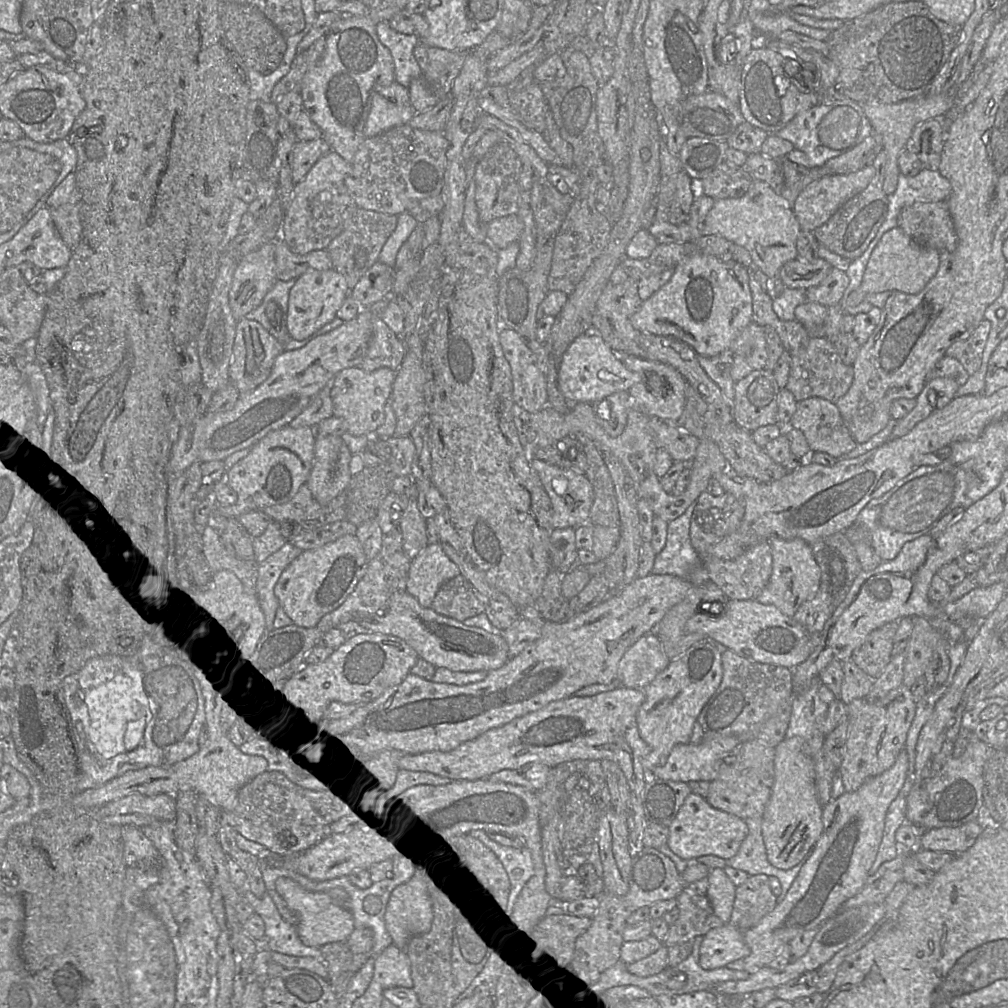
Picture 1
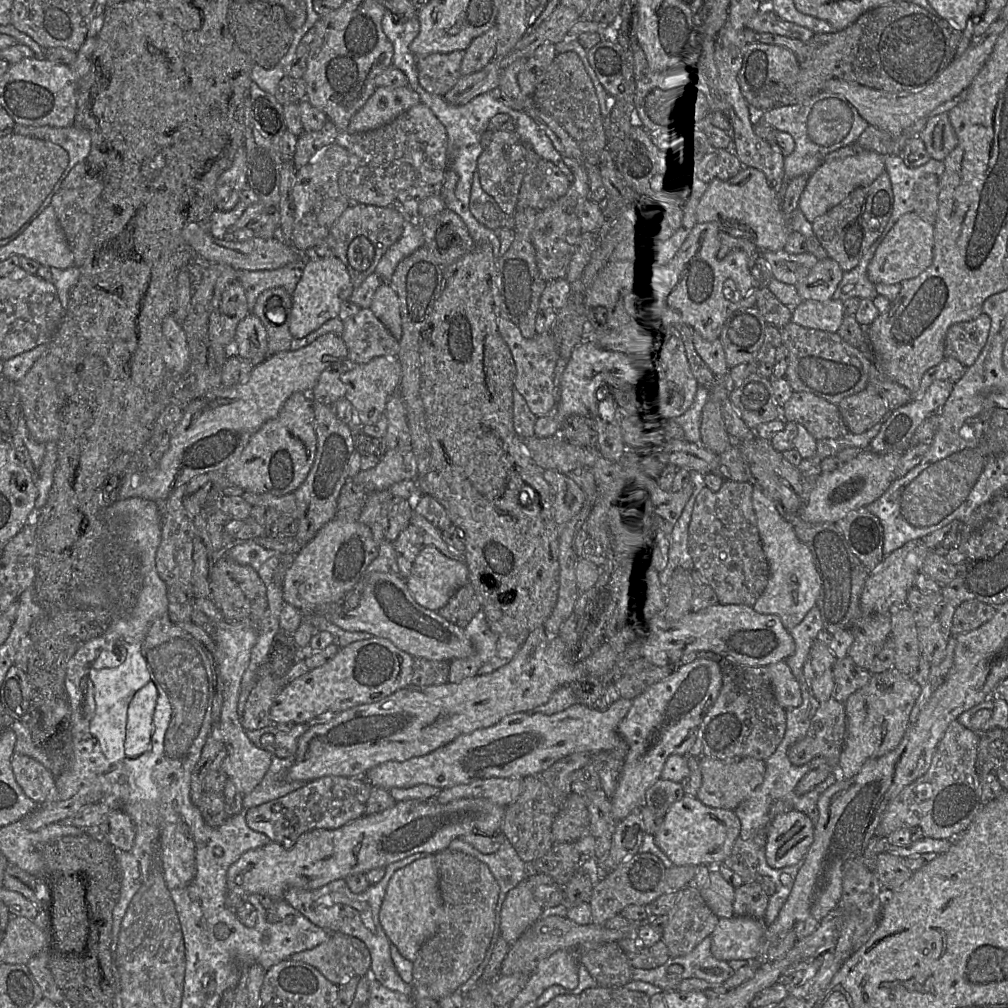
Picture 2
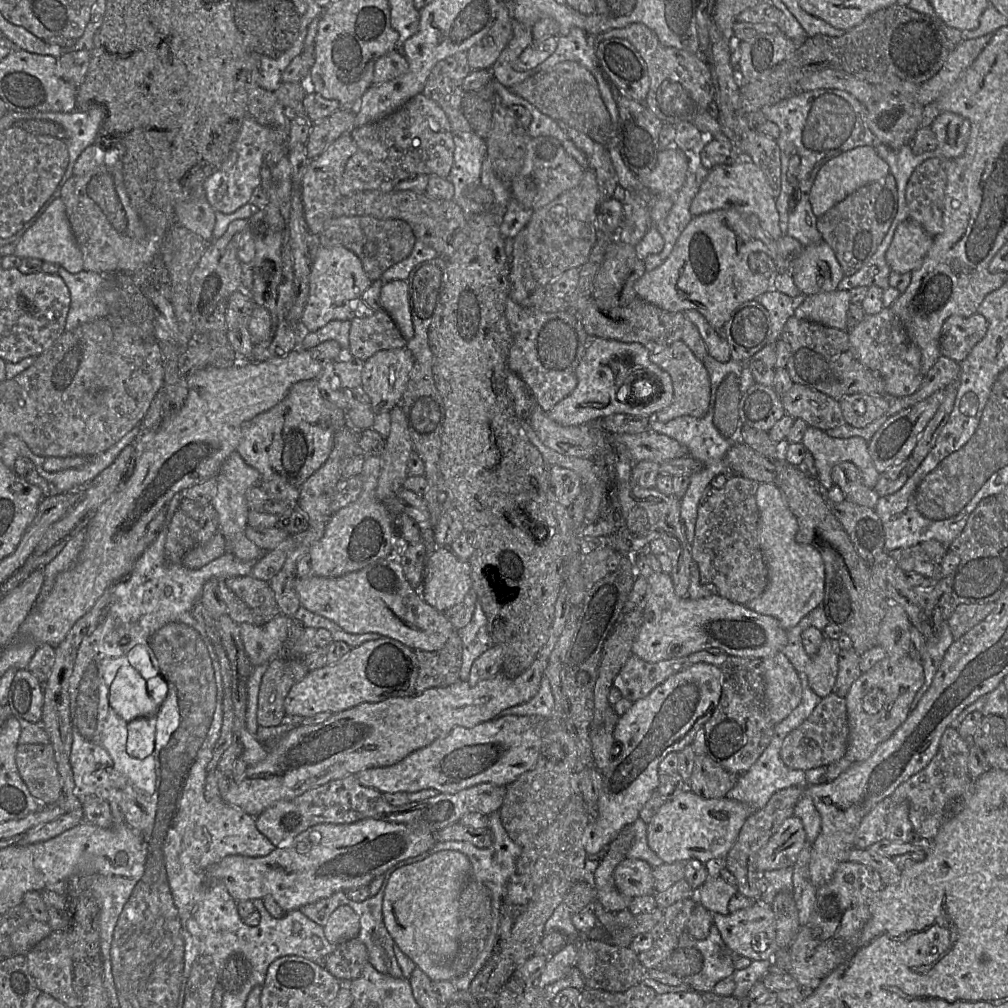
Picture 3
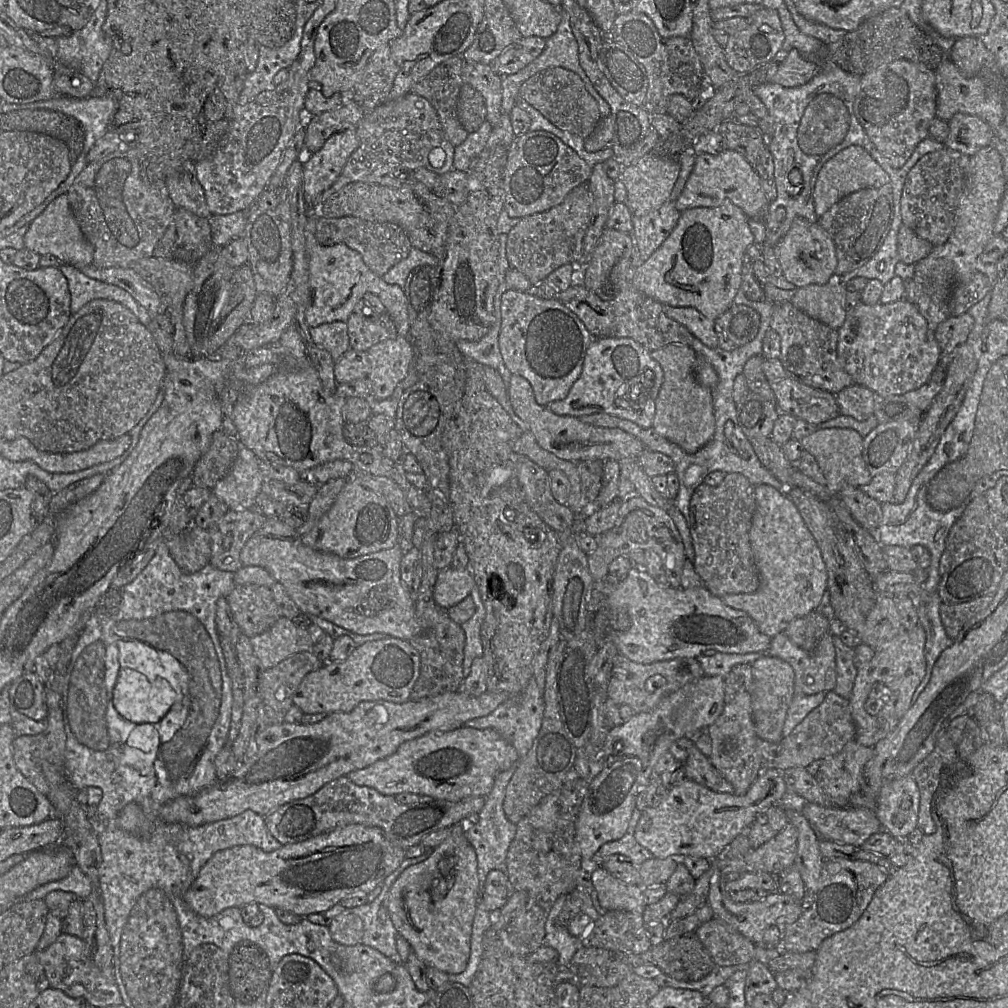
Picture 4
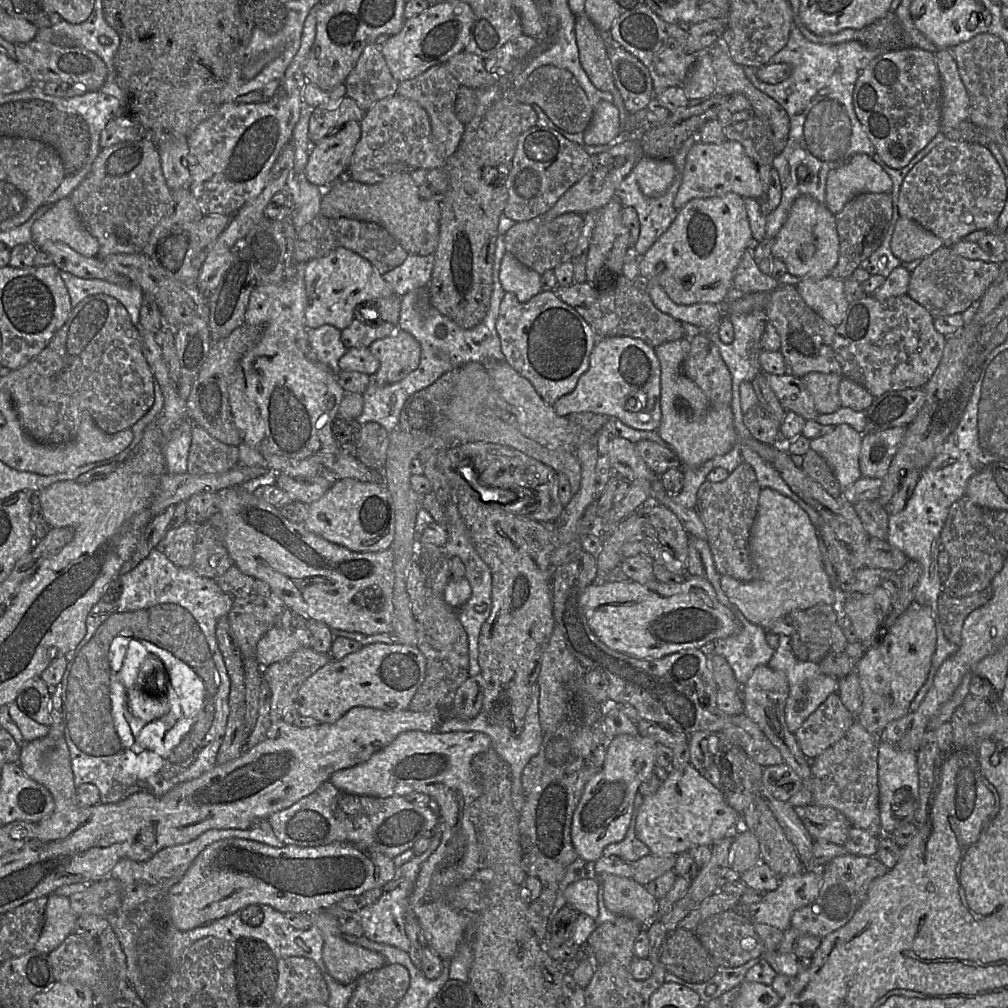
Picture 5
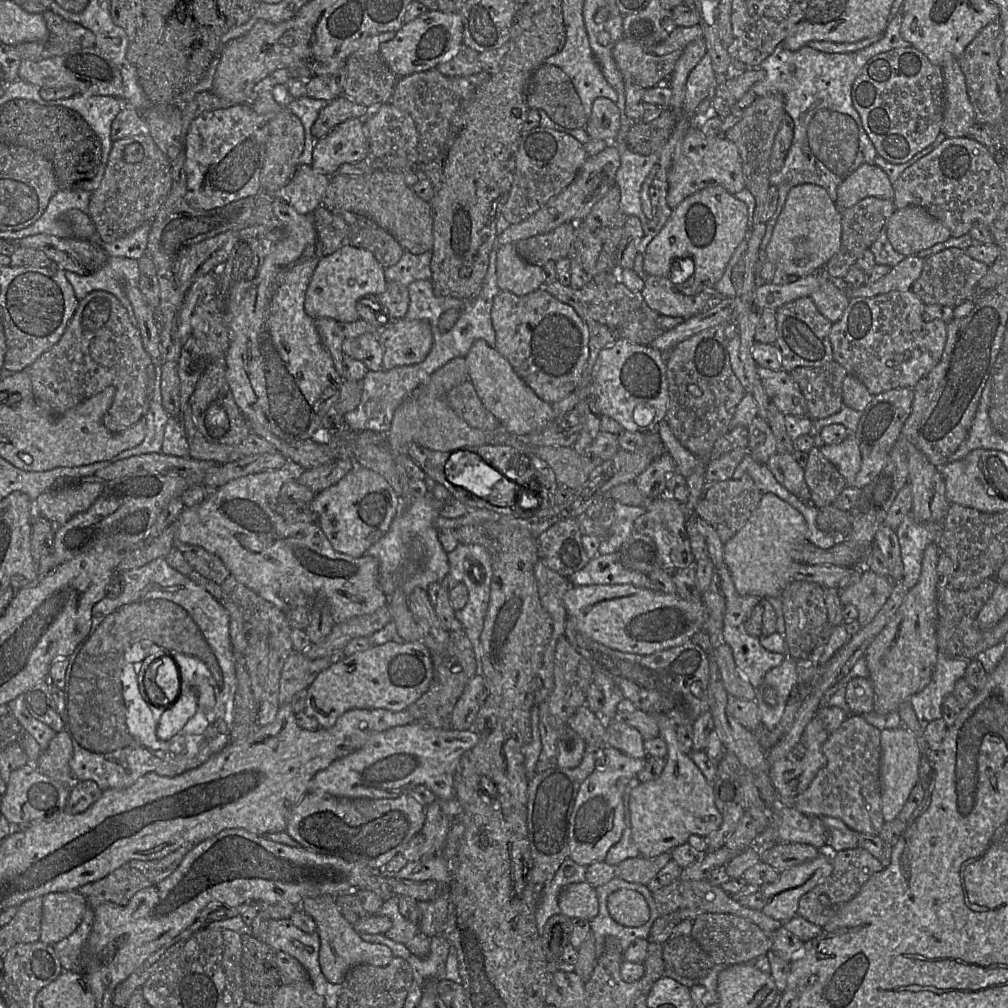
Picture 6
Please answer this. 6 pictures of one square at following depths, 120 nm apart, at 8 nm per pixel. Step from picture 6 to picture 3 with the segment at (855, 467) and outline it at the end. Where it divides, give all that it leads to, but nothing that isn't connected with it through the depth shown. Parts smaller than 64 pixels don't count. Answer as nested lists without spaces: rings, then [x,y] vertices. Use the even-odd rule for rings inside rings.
[[[806,428],[800,438],[805,452],[813,457],[816,478],[822,489],[830,489],[832,468],[840,463],[853,464],[867,488],[873,488],[879,472],[874,468],[868,453],[867,441],[860,437],[833,438],[823,431]]]

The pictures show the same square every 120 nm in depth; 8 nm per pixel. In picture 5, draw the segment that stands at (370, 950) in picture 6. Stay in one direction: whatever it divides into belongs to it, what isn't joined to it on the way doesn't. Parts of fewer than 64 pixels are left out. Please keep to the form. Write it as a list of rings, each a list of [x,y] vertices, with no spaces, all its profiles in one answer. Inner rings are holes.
[[[327,910],[314,911],[310,918],[324,940],[322,958],[327,971],[340,984],[347,985],[362,974],[387,965],[381,954],[347,942],[342,937],[340,921]]]

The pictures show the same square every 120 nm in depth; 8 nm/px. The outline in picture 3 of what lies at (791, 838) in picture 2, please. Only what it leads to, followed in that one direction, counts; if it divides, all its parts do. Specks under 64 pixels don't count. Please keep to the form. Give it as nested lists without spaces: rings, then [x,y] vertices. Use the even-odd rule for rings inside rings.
[[[793,815],[788,817],[758,851],[756,867],[759,875],[765,871],[793,866],[806,843],[802,821]]]

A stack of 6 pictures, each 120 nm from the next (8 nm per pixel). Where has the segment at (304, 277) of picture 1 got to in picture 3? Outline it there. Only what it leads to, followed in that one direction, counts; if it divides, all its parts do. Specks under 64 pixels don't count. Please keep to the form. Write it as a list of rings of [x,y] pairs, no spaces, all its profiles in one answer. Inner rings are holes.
[[[319,245],[311,265],[309,295],[299,325],[305,333],[312,333],[333,320],[350,321],[354,304],[373,281],[366,275],[358,256],[342,246]]]

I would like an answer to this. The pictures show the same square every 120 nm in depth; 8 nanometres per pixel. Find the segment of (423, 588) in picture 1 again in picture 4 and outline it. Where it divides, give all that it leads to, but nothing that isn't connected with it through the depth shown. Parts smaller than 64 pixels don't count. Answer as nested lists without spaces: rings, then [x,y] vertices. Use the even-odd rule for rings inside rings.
[[[451,566],[438,572],[433,593],[434,601],[443,610],[448,610],[471,594],[475,585],[469,568],[456,570]]]

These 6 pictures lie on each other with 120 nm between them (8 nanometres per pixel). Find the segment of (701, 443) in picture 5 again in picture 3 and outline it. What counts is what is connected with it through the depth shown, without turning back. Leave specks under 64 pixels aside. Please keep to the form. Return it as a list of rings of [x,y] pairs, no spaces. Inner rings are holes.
[[[676,341],[662,349],[652,351],[649,360],[657,365],[668,377],[670,382],[670,401],[662,409],[654,412],[648,419],[650,422],[665,423],[680,417],[703,417],[709,409],[710,385],[702,362],[683,341]]]

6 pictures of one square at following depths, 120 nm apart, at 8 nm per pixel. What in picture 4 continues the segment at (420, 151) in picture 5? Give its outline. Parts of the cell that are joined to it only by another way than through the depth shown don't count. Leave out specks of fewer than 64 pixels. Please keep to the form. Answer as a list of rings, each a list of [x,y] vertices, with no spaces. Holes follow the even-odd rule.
[[[407,93],[382,103],[364,113],[356,127],[358,147],[349,156],[336,181],[320,197],[324,202],[344,186],[353,182],[376,184],[395,172],[410,172],[424,168],[437,175],[453,169],[455,147],[446,139],[432,105],[423,97]]]

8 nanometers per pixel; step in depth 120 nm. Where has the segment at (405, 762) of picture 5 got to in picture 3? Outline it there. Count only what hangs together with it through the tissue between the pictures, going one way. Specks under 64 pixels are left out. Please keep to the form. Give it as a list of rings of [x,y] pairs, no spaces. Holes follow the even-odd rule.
[[[506,715],[472,728],[455,727],[398,763],[365,769],[356,773],[355,777],[361,785],[381,793],[434,789],[442,794],[452,794],[482,783],[507,786],[535,767],[546,720],[541,716]],[[443,850],[397,869],[388,879],[382,905],[384,925],[394,943],[431,981],[455,978],[454,959],[459,949],[459,897],[470,878],[469,858],[459,851]]]

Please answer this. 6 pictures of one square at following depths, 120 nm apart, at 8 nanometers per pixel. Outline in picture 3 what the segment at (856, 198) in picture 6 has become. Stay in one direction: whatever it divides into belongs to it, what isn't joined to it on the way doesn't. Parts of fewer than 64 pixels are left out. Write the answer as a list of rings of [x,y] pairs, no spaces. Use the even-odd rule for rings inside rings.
[[[871,146],[857,147],[827,161],[818,171],[811,187],[808,203],[811,216],[820,218],[834,205],[858,189],[874,184],[889,175],[888,165]]]

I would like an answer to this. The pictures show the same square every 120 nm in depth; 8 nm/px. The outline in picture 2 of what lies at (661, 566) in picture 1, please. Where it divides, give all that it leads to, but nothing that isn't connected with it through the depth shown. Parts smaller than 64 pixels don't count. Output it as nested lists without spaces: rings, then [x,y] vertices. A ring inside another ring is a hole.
[[[691,474],[694,490],[669,533],[667,565],[665,568],[658,570],[663,576],[668,576],[669,573],[678,567],[689,571],[694,570],[693,559],[689,551],[689,524],[697,496],[705,487],[703,476],[700,474]]]

